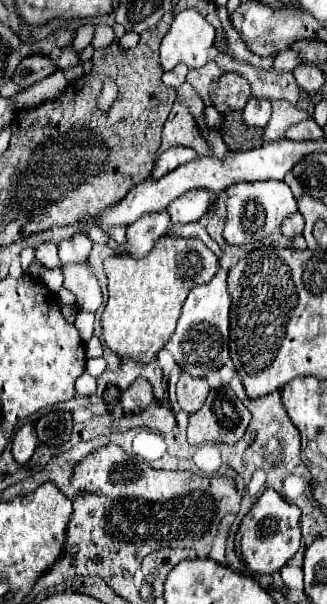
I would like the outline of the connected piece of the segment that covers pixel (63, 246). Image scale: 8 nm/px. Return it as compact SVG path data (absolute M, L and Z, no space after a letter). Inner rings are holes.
M83 232L71 236L69 240L63 240L59 244L59 258L61 258L61 266L65 264L79 264L85 262L89 258L89 252L93 248L93 242L89 240L89 236L83 236Z

